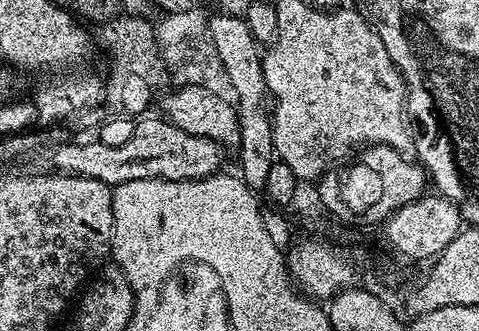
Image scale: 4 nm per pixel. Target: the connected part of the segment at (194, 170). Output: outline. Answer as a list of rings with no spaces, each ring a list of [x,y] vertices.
[[[144,116],[136,122],[134,134],[126,144],[110,147],[99,140],[79,146],[75,140],[52,153],[50,162],[62,174],[77,174],[90,180],[102,180],[110,187],[118,187],[130,180],[198,180],[217,173],[224,162],[225,151],[211,138],[182,132],[174,123],[163,117]]]

